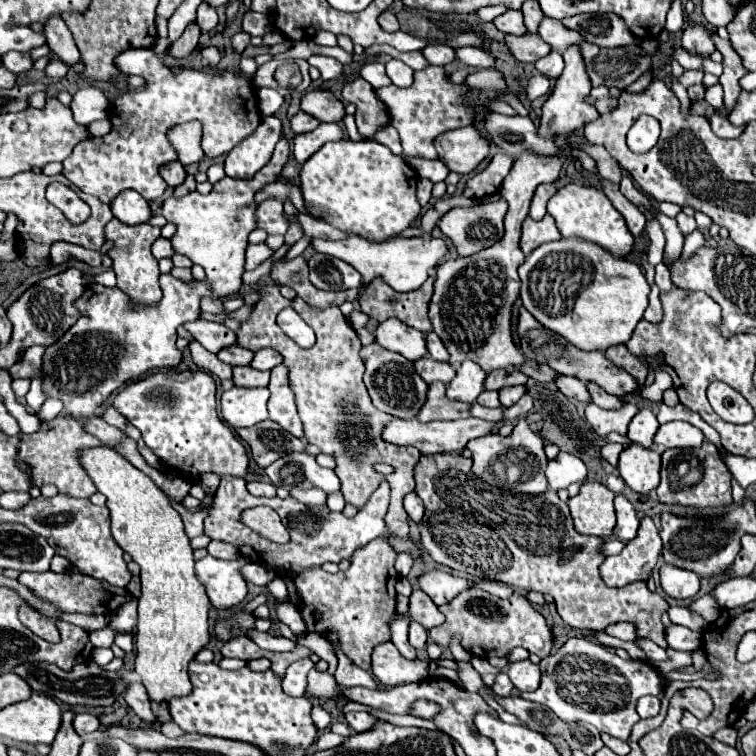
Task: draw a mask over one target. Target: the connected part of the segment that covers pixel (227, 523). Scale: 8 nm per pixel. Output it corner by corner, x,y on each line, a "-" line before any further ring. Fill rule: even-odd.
224,476
224,480
220,482
220,486
216,490
212,512
204,520
204,534
210,540
220,540
220,542
228,542
228,544
236,546
240,556
250,560
250,562
268,566
272,570
300,572
306,568
318,568
324,562
340,562
342,558
350,558
356,548
368,544
376,536
388,534
386,524
384,524
388,500
390,500
390,488
388,488
388,484
380,484
380,488
370,496
368,504
362,510
358,510
356,516
346,518
342,512
330,512
328,508
308,508
290,496
286,500
282,500
278,496
256,498
246,490
244,478
-
260,504
270,504
270,508
274,508
278,512
278,516
282,520
286,520
286,526
290,532
288,544
280,546
280,544
268,542
266,538
260,538
254,532
250,532
250,528
246,528
240,522
242,510
252,508
252,506
260,506

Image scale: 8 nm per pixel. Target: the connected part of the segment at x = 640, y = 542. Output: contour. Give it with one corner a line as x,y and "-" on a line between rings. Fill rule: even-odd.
644,516
634,540
630,540
624,550
616,556
608,556
600,566
602,580
608,586
626,586
636,580
648,580
650,570
656,566
662,554
660,532
650,516

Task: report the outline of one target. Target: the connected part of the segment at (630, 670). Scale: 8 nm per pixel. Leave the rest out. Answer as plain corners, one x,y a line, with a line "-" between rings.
568,638
554,654
540,660
542,682
536,692
522,692
520,698
544,702
560,720
588,722
600,732
628,740
632,726
640,720
636,702
642,696
658,696
664,678
646,660
622,660
614,650
588,638

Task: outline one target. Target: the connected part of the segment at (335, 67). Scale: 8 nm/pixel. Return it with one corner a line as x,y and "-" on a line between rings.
310,56
308,64
318,68
322,72
322,80
334,80
334,78
342,78
344,76
344,64
338,62
336,58
328,58
328,56

